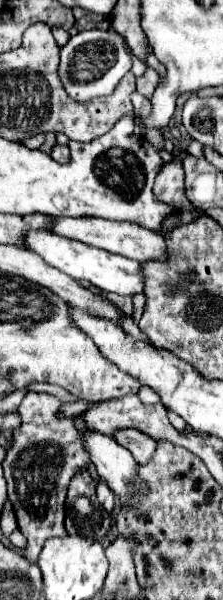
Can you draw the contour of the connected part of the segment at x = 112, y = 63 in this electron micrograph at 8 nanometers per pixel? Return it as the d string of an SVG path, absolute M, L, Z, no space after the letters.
M101 29L91 31L79 31L75 37L69 39L69 43L61 49L61 65L59 75L63 81L63 87L67 87L67 93L77 101L87 101L93 97L109 95L117 81L129 73L133 61L125 47L125 41L119 33L109 33Z

